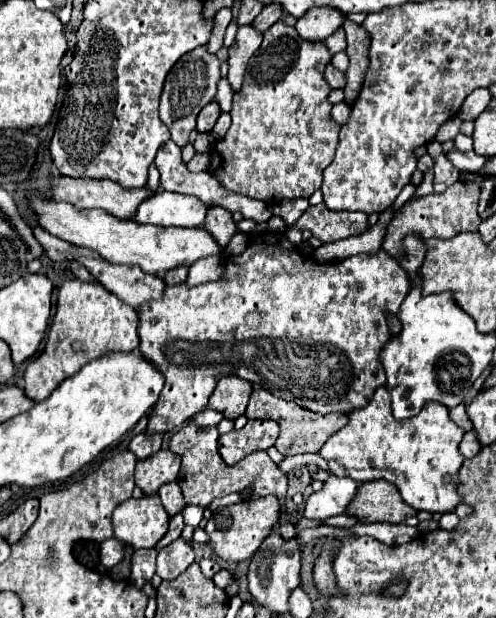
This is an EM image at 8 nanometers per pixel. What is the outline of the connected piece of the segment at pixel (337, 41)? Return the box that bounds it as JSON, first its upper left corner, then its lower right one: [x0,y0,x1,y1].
[325,27,347,55]

